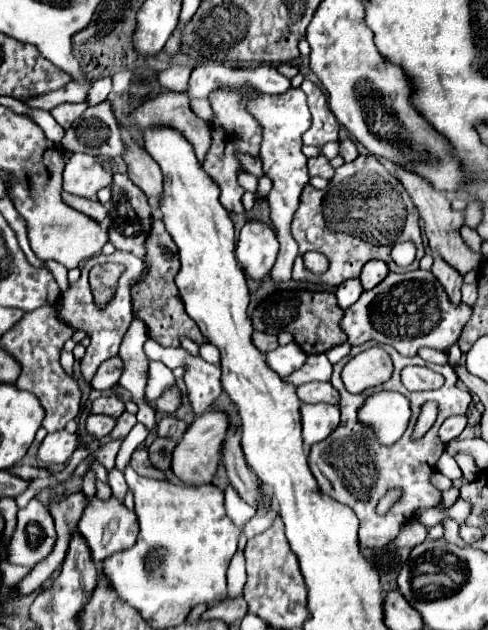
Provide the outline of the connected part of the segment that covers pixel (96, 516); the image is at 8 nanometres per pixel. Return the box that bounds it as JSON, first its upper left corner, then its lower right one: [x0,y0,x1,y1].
[78,470,138,566]

